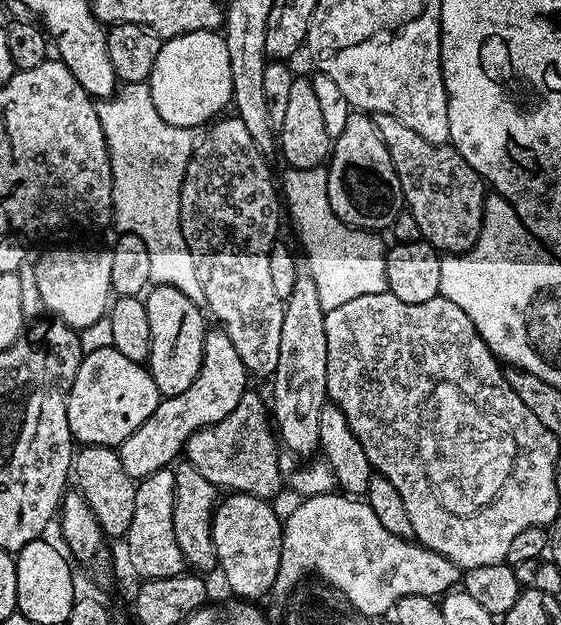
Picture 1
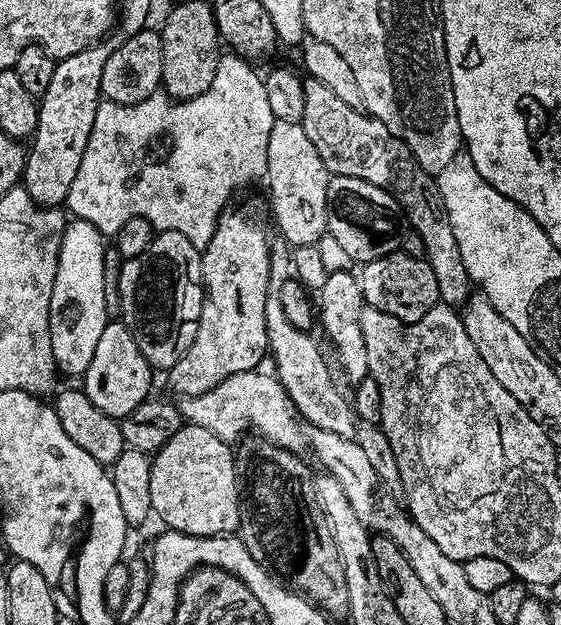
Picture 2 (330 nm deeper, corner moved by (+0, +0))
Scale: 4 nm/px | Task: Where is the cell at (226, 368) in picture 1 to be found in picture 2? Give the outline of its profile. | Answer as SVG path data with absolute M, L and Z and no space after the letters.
M244 204L241 208L235 206L229 207L221 212L220 223L217 224L214 234L210 238L210 242L202 249L200 254L200 278L204 286L204 305L202 306L202 314L198 322L198 330L194 334L194 342L190 342L190 346L182 354L182 358L178 358L178 362L174 362L174 366L167 369L168 384L177 392L177 397L197 396L204 394L206 390L210 390L214 386L218 386L218 382L222 382L226 378L230 378L234 374L242 374L243 372L254 372L261 367L260 364L265 363L266 357L269 355L268 339L266 338L266 298L268 297L268 287L270 286L270 239L268 240L268 232L263 228L264 216L252 204Z

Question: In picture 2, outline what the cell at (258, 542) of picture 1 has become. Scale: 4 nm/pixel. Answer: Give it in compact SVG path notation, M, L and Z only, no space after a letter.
M185 423L180 427L174 435L168 439L163 446L158 449L151 457L152 469L150 470L150 502L155 519L160 519L164 523L165 529L182 532L186 536L226 536L235 533L240 527L240 484L236 479L236 461L234 452L225 441L219 440L214 434L210 434L210 430L202 430L202 426L194 426Z

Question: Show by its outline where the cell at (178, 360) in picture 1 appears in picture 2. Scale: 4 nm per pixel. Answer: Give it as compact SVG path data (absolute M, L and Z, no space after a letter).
M157 231L153 235L150 246L142 250L134 258L124 260L120 265L118 278L118 294L120 295L119 319L130 330L134 342L138 342L138 350L156 370L167 370L182 358L182 354L194 342L194 334L198 330L198 322L204 305L204 286L200 278L201 249L196 248L186 238L186 234Z

